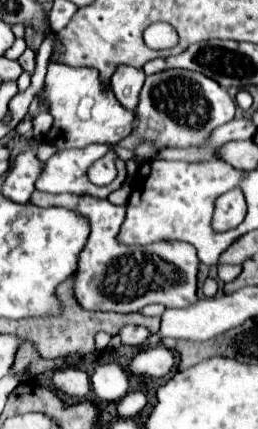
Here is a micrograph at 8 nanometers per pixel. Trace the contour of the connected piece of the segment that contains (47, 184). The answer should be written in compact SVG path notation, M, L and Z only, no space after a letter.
M89 144L81 150L61 150L55 156L51 156L45 162L45 172L41 174L41 180L37 180L37 190L41 192L49 192L49 194L61 194L61 192L75 192L75 194L91 194L97 198L107 198L113 190L121 188L121 184L125 182L127 177L126 162L118 158L116 160L117 178L107 184L107 186L95 186L89 182L87 178L87 170L93 162L97 162L99 158L103 158L109 152L109 148L105 148L105 144Z

